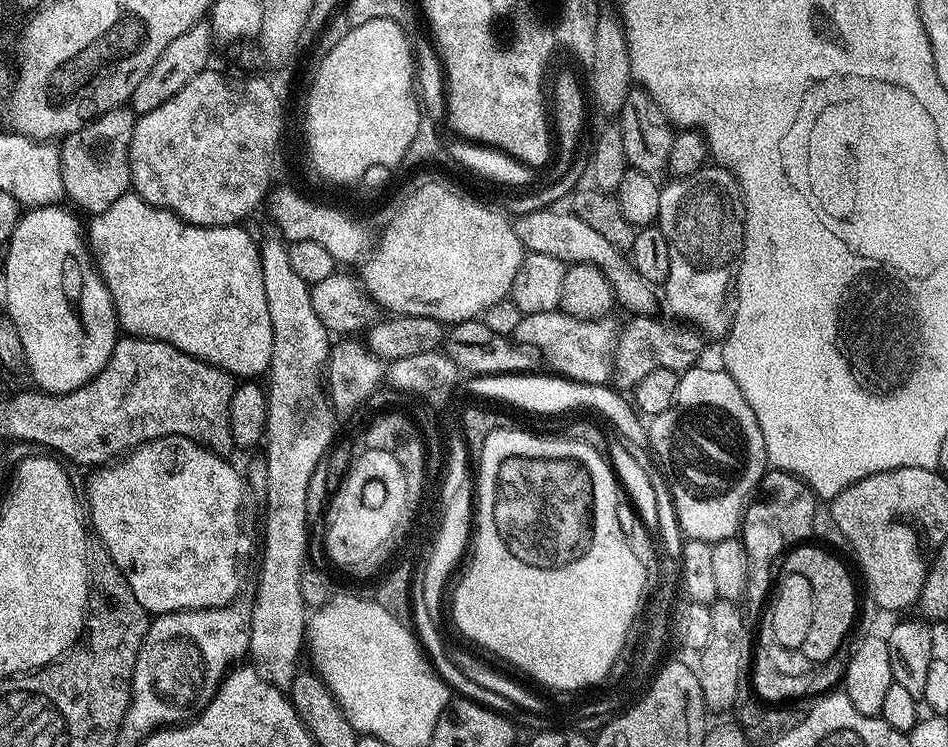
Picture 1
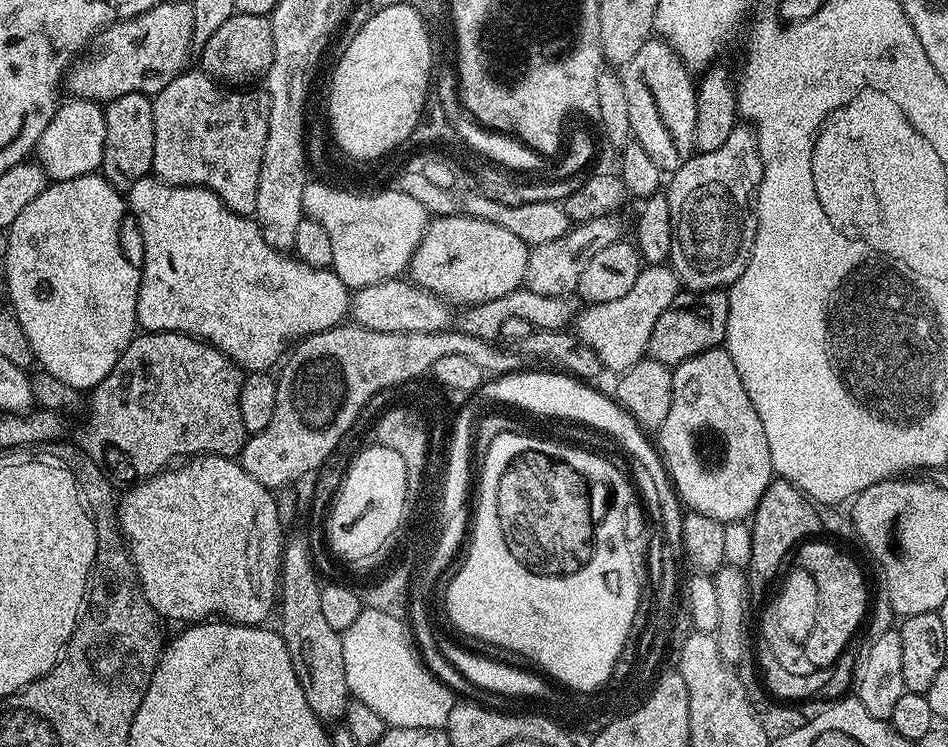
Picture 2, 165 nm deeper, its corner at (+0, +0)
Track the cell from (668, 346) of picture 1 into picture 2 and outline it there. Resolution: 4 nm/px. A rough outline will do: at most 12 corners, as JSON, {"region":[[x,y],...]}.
{"region":[[681,291],[647,355],[675,366],[724,342],[727,291]]}

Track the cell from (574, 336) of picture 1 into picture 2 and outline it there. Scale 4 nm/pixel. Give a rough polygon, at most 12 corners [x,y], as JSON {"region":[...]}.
{"region":[[667,263],[623,298],[587,305],[574,331],[613,374],[645,359],[681,291]]}

